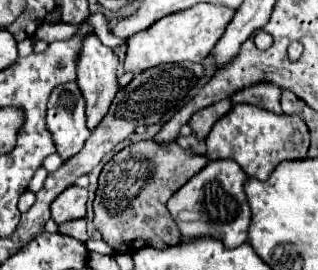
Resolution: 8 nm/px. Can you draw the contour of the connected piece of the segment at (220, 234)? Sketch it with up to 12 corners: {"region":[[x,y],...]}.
{"region":[[213,160],[169,200],[183,240],[247,242],[245,172]]}

